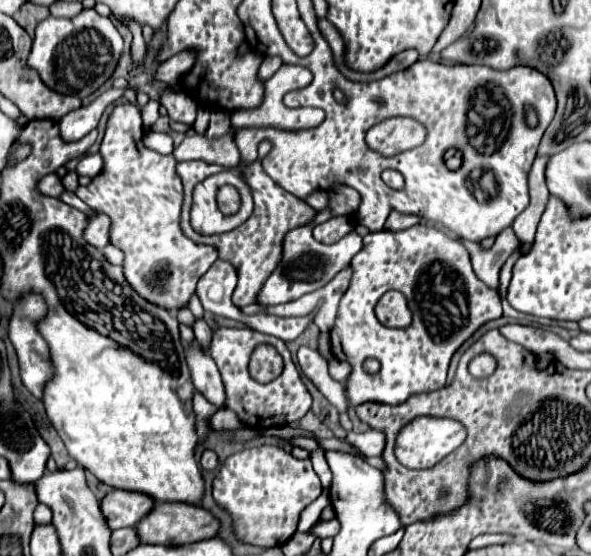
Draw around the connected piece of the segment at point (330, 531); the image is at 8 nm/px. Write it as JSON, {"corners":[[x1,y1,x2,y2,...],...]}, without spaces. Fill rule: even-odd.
{"corners":[[329,519,329,521,317,521,313,527,311,527,311,533,319,539,323,537,335,537,339,531,339,521,337,519]]}

